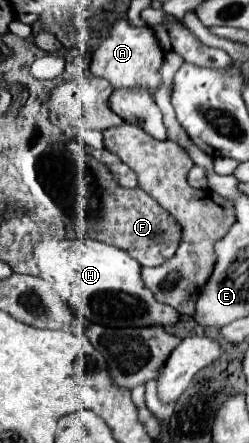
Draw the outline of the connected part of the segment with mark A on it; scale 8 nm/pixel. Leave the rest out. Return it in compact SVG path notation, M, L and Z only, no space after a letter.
M122 17L122 19L114 21L108 37L92 53L90 71L94 77L110 81L114 89L148 87L148 91L154 95L162 83L162 75L160 75L162 61L164 61L164 51L158 43L154 31L148 27L134 27L134 25L130 25L128 17Z

